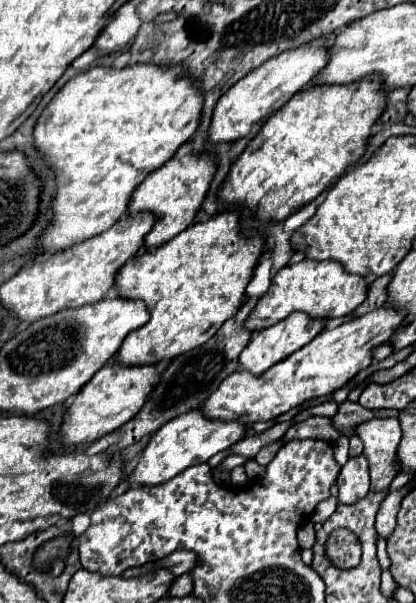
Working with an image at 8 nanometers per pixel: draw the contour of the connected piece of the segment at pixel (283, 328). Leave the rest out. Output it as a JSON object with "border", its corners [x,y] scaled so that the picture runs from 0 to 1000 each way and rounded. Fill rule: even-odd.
{"border":[[[707,517],[692,527],[683,527],[678,534],[625,547],[601,567],[596,574],[582,580],[577,587],[577,610],[596,614],[606,620],[635,620],[644,610],[654,610],[659,604],[678,600],[683,594],[692,594],[697,587],[707,587],[712,580],[721,580],[731,570],[740,570],[779,541],[779,531],[760,531],[745,527],[740,521],[726,517]]]}

